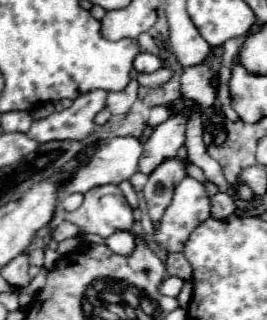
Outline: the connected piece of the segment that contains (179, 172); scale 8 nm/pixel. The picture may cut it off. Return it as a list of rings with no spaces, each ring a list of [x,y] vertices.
[[[178,157],[166,159],[162,165],[158,165],[154,169],[154,173],[150,175],[146,187],[142,189],[146,205],[148,205],[148,215],[150,215],[150,219],[154,223],[154,229],[160,227],[160,219],[162,219],[166,207],[172,201],[176,185],[184,177],[188,177],[186,165],[188,165],[188,159],[186,161],[178,159]]]

